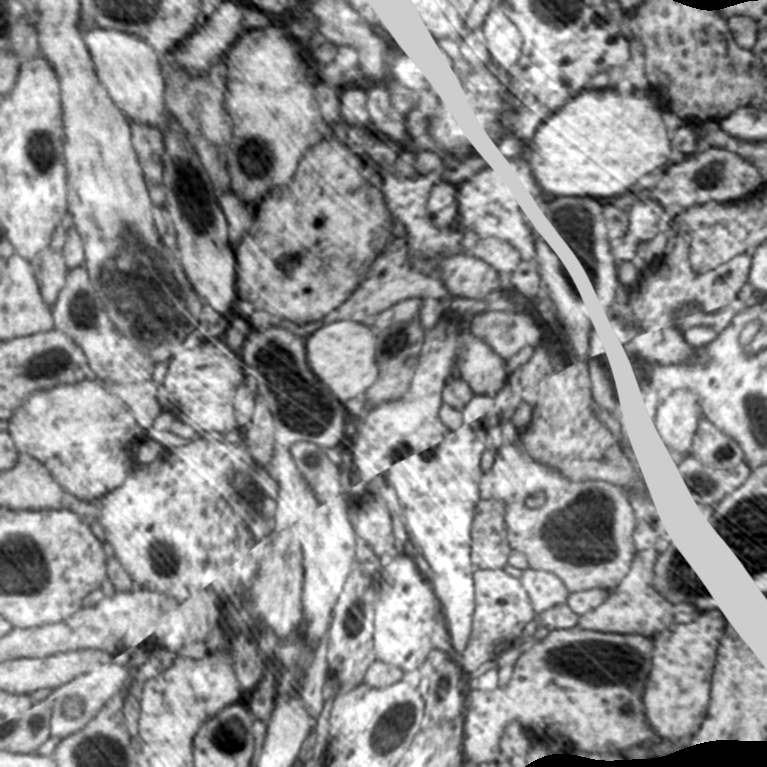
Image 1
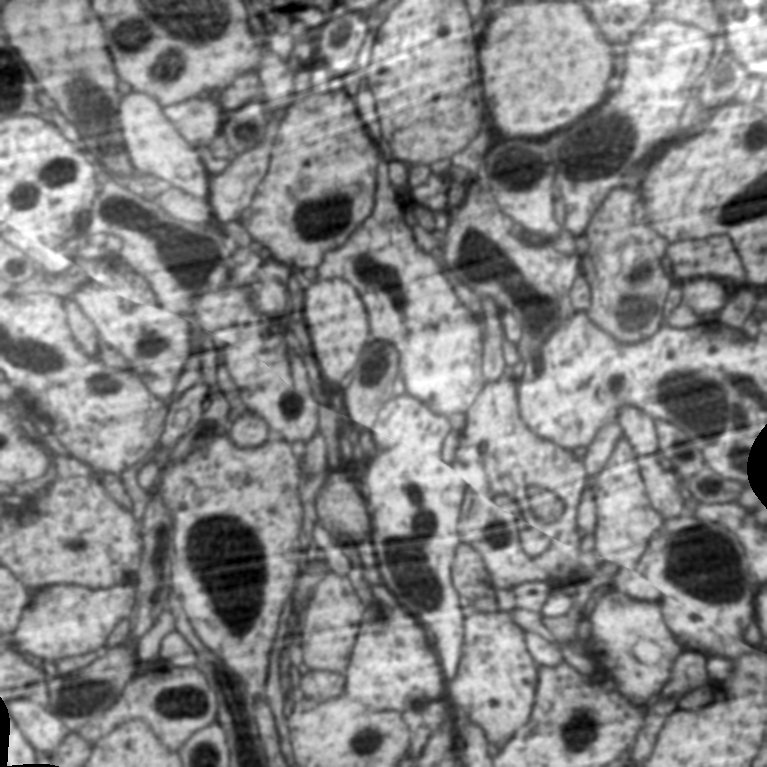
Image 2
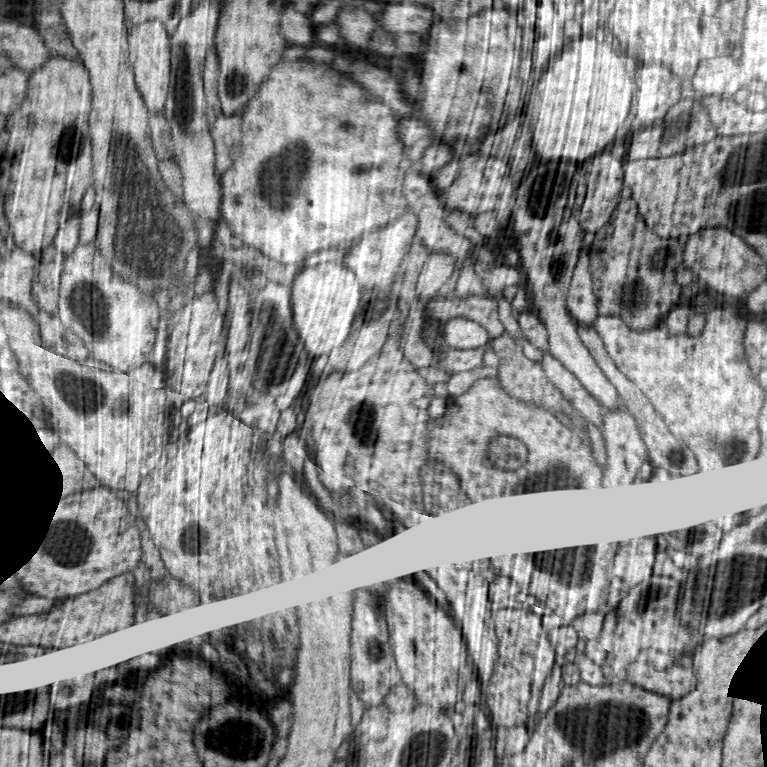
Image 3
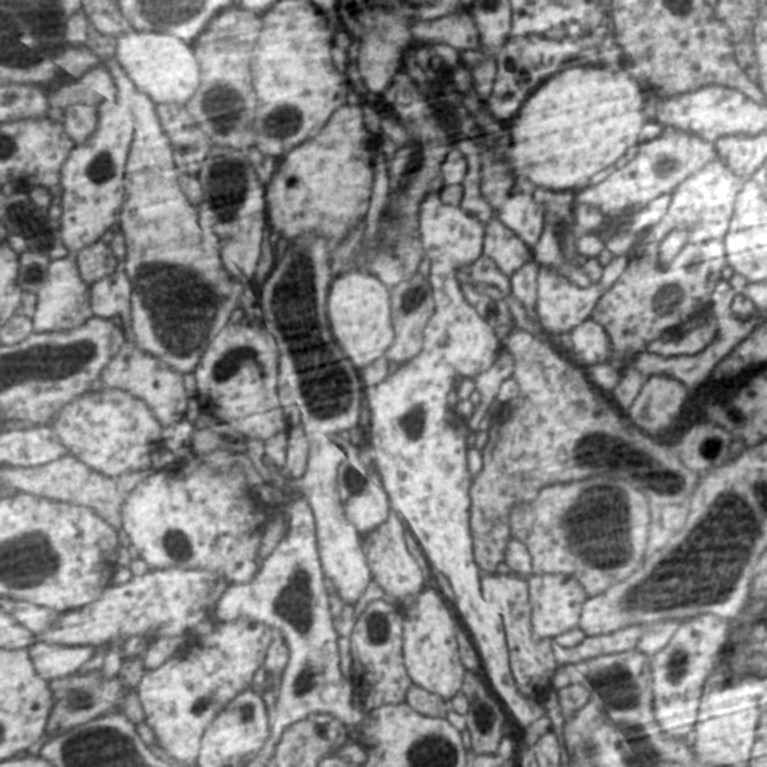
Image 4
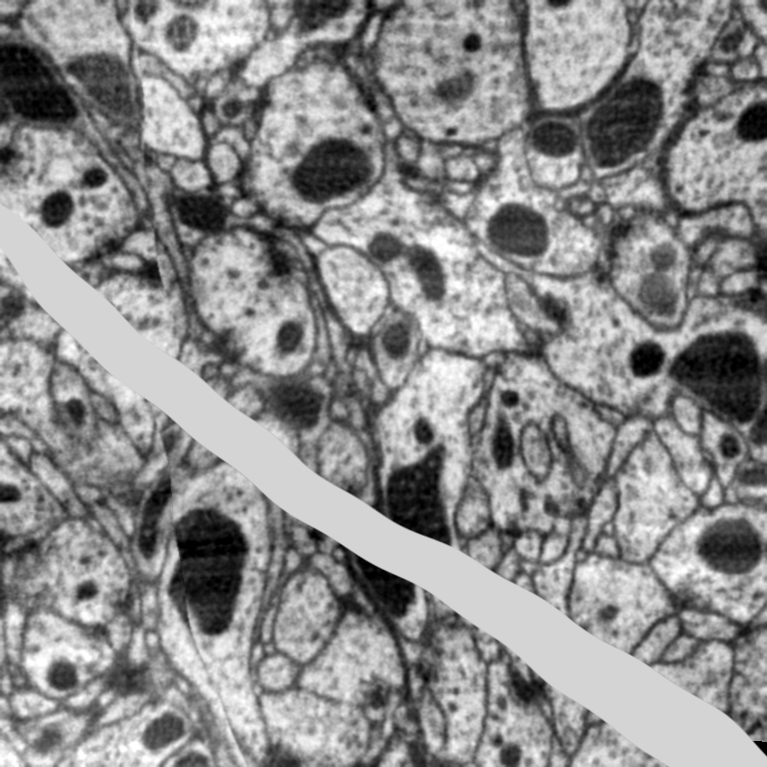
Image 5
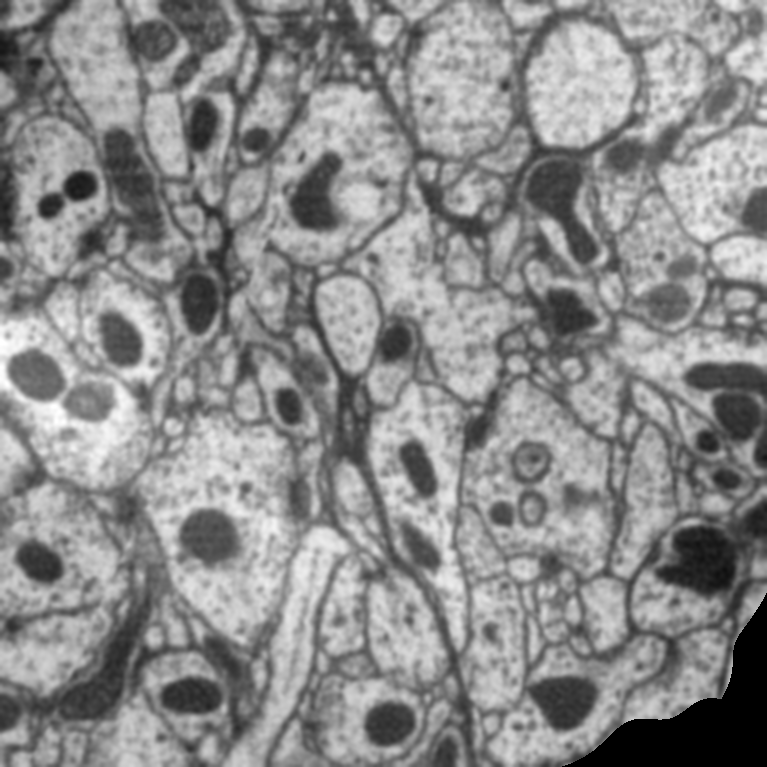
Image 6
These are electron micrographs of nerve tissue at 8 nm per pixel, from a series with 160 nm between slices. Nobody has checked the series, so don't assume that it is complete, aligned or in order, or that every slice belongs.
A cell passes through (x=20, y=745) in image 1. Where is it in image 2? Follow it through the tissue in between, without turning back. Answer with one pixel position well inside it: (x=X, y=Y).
(x=6, y=679)

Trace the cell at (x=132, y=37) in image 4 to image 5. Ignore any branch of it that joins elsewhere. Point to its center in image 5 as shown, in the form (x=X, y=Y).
(x=163, y=119)

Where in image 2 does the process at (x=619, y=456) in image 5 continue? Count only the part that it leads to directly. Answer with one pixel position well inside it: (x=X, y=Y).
(x=599, y=452)

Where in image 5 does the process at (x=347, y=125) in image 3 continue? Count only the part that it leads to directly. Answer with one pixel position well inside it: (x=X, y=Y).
(x=318, y=149)

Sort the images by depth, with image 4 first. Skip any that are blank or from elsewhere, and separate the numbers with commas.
4, 1, 3, 6, 2, 5

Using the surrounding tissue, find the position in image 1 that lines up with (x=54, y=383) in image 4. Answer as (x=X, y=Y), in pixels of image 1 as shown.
(x=27, y=395)

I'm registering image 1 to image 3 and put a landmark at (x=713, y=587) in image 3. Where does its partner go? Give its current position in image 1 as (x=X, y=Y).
(x=747, y=530)

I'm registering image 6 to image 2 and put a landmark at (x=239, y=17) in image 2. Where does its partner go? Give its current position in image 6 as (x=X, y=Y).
(x=241, y=24)

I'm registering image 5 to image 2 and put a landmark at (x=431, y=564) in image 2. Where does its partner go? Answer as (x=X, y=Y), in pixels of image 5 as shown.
(x=447, y=501)

